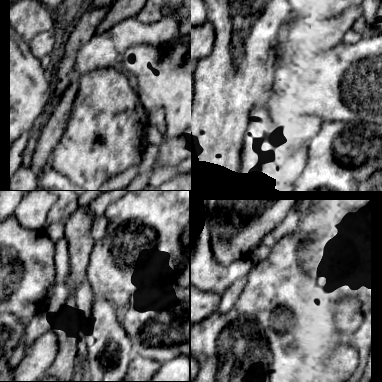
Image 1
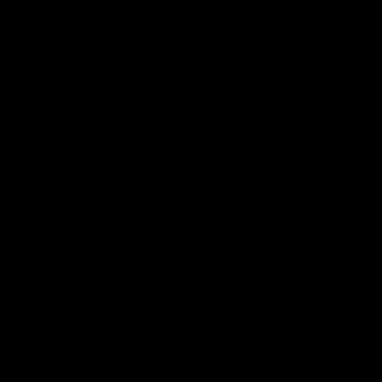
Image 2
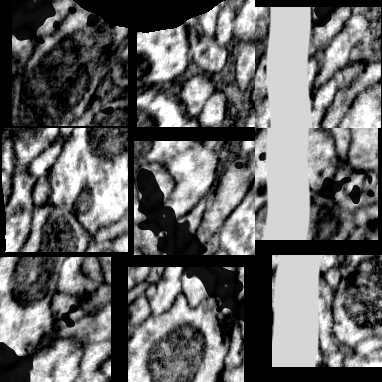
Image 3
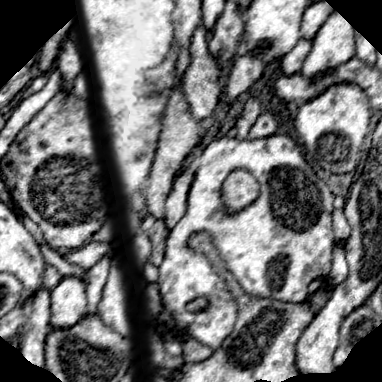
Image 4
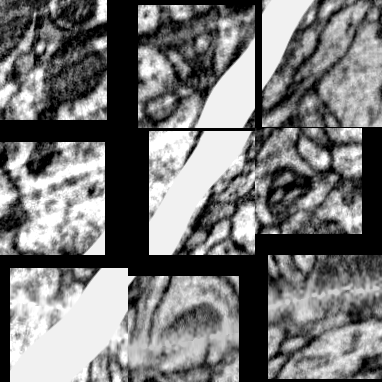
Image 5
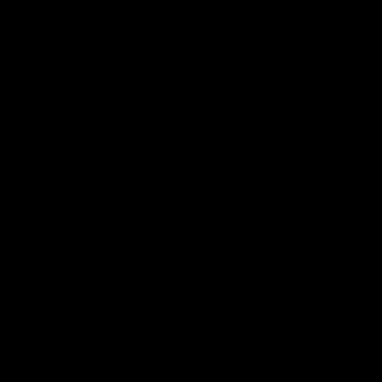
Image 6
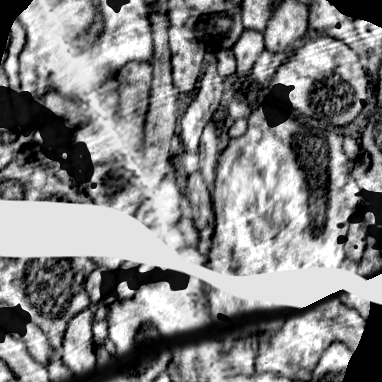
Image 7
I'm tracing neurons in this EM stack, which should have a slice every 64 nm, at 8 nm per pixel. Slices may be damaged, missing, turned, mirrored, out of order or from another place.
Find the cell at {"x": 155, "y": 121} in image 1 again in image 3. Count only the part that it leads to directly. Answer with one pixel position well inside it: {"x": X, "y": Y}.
{"x": 370, "y": 215}

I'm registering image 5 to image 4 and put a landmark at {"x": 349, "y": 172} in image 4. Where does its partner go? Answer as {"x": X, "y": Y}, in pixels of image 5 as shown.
{"x": 54, "y": 11}

